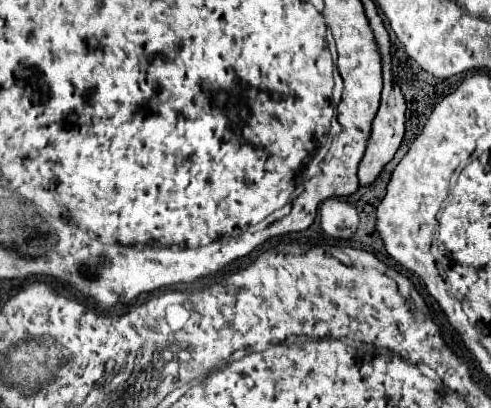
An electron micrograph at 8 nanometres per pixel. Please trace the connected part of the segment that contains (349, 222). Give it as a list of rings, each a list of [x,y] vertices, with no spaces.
[[[327,198],[321,204],[321,228],[333,238],[351,238],[359,226],[353,204],[341,198]]]

